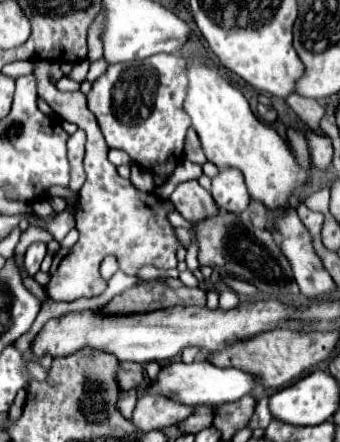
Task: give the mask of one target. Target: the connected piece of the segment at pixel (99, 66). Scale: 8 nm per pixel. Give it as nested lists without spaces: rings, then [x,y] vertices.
[[[103,57],[97,59],[97,61],[93,61],[91,69],[89,69],[89,75],[87,75],[87,81],[95,81],[99,75],[103,75],[107,71],[107,67],[109,67],[109,63],[105,63]]]

